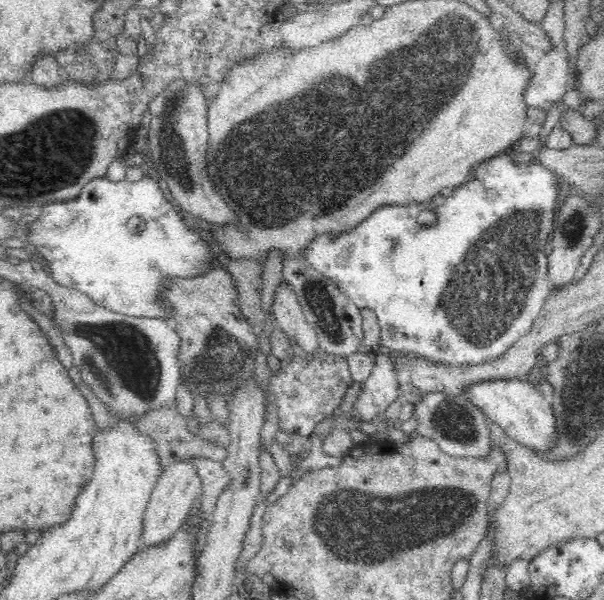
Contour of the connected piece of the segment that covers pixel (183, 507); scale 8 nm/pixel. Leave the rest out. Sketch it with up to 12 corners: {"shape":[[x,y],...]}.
{"shape":[[191,458],[169,464],[149,498],[139,551],[172,539],[201,496]]}

